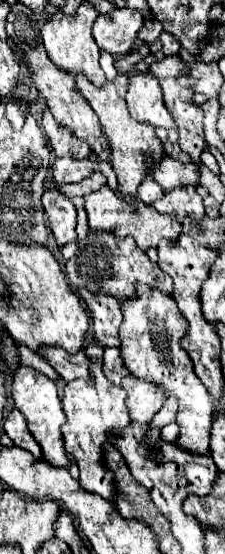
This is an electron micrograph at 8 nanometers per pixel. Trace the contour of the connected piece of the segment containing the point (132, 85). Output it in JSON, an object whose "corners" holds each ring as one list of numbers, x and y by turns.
{"corners":[[139,71,129,79,127,107,133,119,149,123,153,127,171,129,175,121,163,103,159,81,149,71]]}

